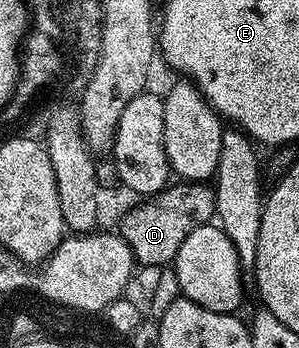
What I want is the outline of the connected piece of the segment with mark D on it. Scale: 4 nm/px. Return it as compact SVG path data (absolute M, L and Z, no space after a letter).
M178 181L158 194L146 197L138 206L133 206L121 218L119 233L129 245L134 263L165 268L179 252L179 244L187 240L195 228L212 223L217 205L212 185L203 182Z

